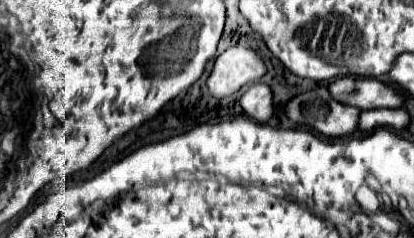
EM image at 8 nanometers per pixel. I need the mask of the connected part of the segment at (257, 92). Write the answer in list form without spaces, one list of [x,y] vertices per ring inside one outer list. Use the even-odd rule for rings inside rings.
[[[254,83],[246,89],[246,93],[240,97],[242,109],[256,119],[258,123],[266,123],[274,115],[274,99],[272,91],[264,83]]]

